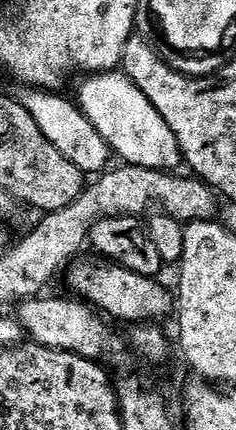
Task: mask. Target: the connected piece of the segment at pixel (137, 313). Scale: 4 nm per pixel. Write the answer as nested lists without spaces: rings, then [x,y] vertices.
[[[96,257],[91,258],[81,258],[67,268],[68,283],[77,291],[77,293],[75,292],[77,296],[80,296],[101,312],[106,311],[104,313],[113,320],[122,319],[126,323],[132,323],[131,325],[148,325],[153,321],[160,321],[156,319],[166,318],[171,311],[173,314],[173,292],[171,295],[159,283],[161,281],[159,278],[150,275],[139,275],[126,270],[124,267],[117,267],[115,263],[101,261]]]

